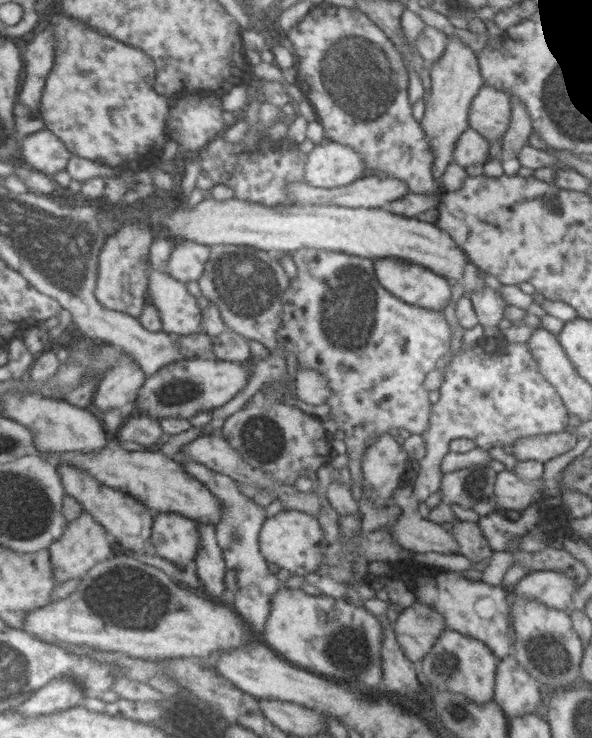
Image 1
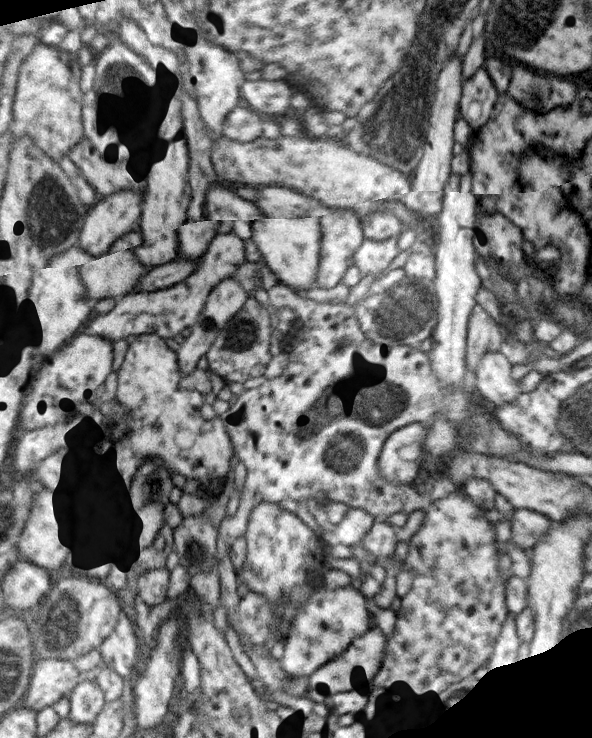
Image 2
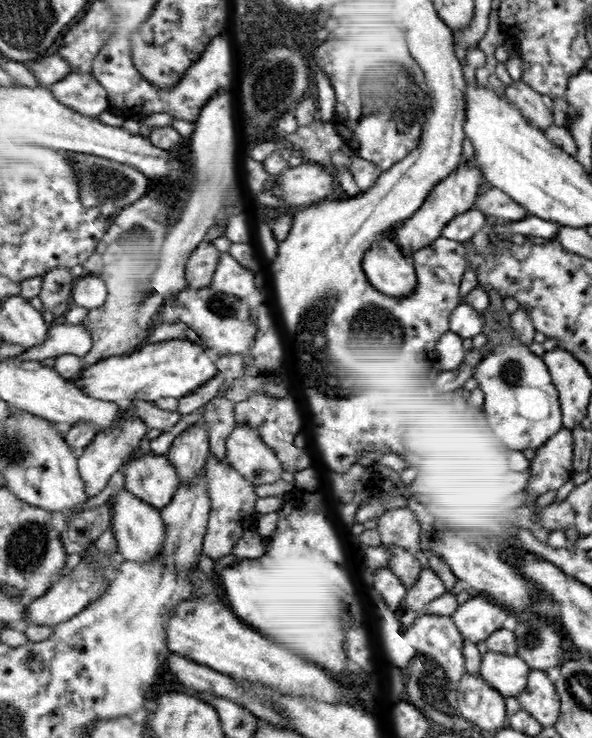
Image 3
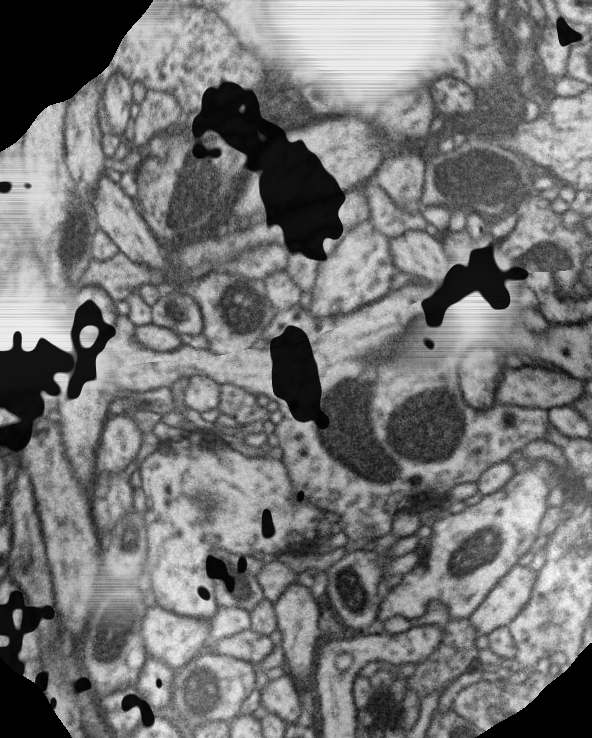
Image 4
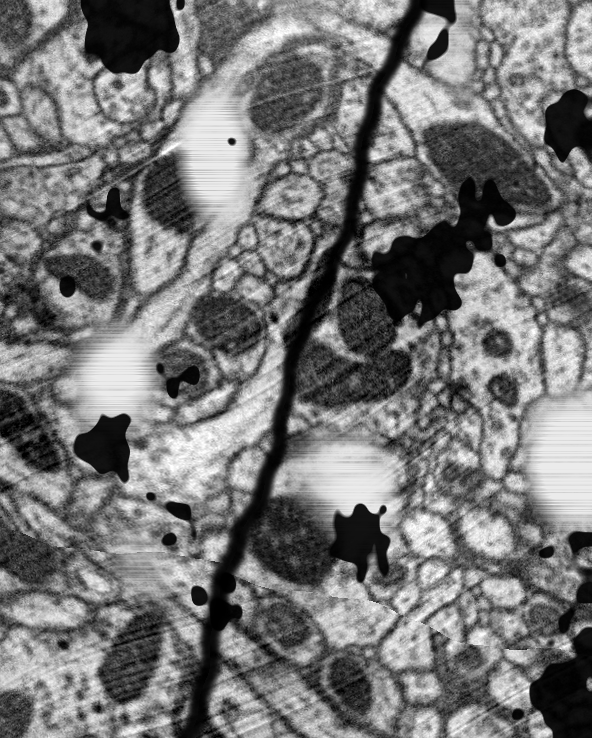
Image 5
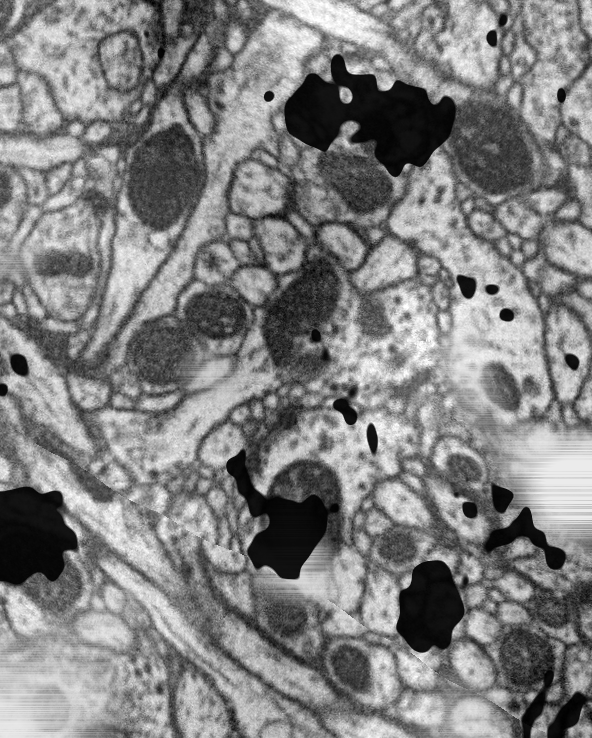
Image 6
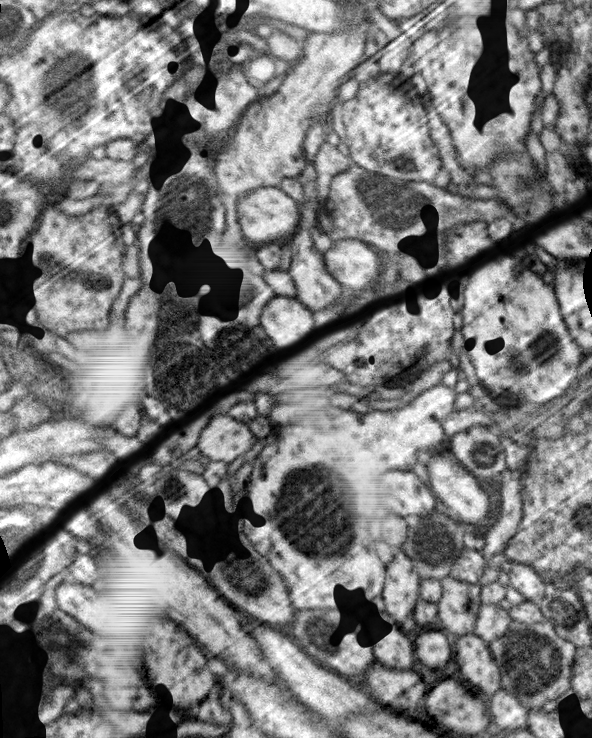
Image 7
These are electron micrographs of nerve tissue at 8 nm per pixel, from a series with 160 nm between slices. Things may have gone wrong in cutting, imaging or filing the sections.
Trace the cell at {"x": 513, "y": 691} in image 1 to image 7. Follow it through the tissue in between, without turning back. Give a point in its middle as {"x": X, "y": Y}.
{"x": 391, "y": 647}

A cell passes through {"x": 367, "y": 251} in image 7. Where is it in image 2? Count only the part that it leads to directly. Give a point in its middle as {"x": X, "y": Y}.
{"x": 401, "y": 454}

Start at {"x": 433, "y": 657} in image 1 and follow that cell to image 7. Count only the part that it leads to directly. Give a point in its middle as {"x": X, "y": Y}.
{"x": 400, "y": 591}

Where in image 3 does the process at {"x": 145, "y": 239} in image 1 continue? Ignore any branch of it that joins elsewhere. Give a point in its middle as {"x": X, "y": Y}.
{"x": 137, "y": 285}

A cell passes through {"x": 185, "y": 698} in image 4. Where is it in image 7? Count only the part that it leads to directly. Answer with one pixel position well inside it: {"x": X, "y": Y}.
{"x": 460, "y": 603}

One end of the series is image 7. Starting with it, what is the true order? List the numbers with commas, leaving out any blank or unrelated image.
7, 6, 5, 4, 3, 2, 1

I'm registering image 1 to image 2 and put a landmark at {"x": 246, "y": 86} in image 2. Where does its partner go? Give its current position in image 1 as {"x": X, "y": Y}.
{"x": 7, "y": 372}

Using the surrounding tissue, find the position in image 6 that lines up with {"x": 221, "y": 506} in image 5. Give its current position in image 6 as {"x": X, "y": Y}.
{"x": 195, "y": 486}

